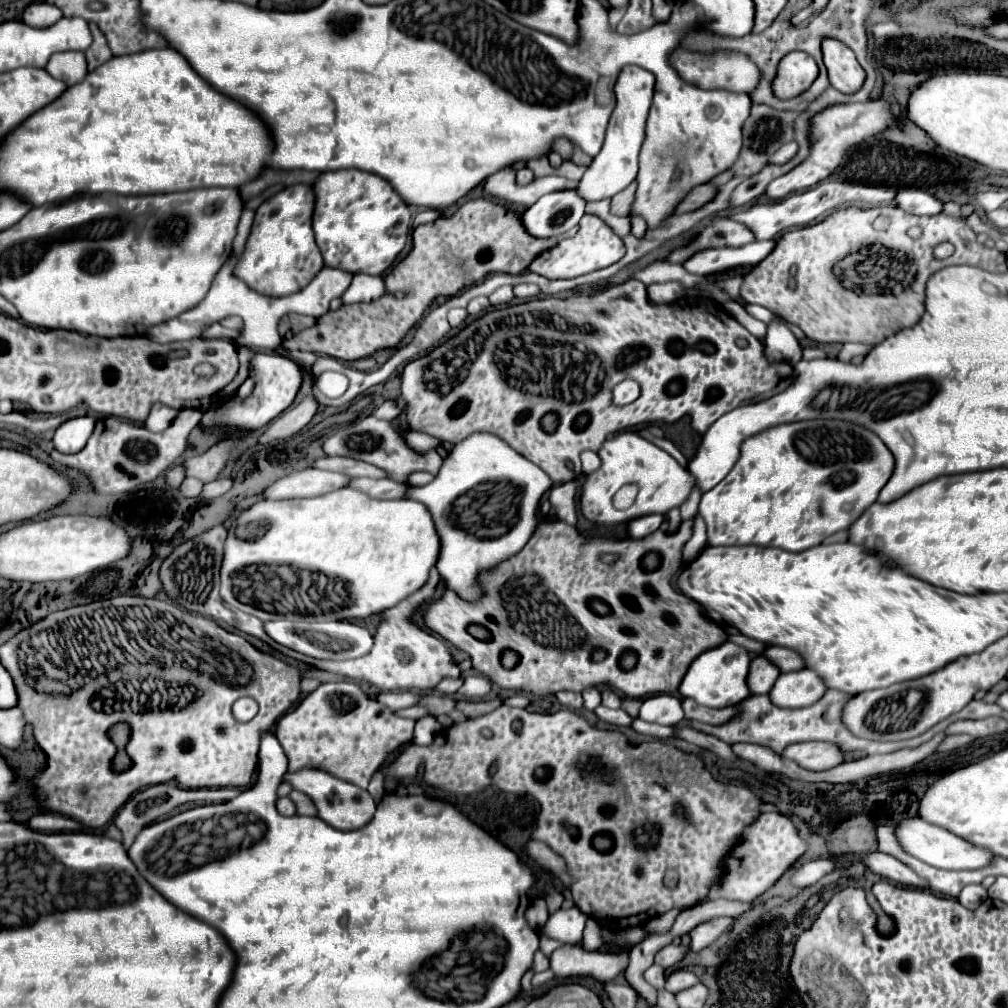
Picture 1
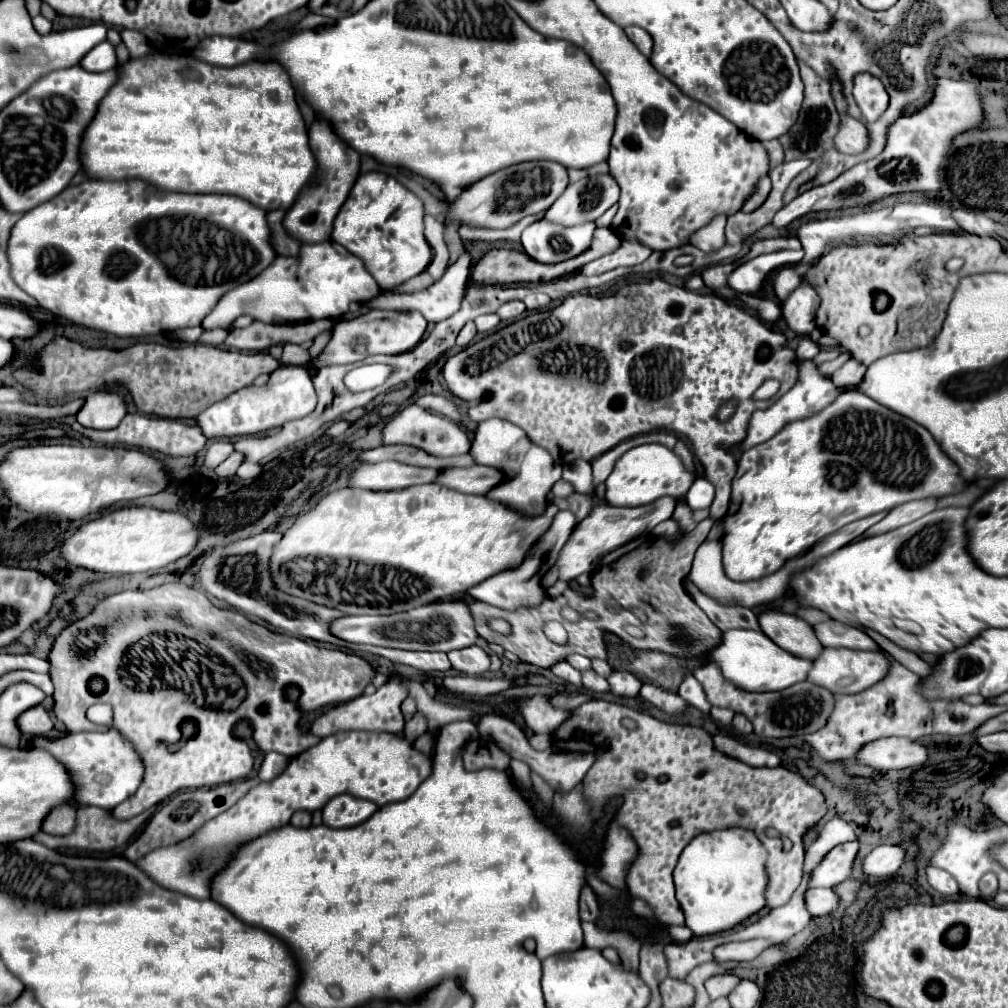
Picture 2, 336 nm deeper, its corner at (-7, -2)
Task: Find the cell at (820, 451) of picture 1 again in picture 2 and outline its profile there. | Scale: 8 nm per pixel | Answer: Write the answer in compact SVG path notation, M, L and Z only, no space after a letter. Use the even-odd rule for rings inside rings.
M846 390L822 412L790 422L774 438L740 456L732 480L730 506L722 518L724 572L738 582L764 578L854 520L896 508L910 500L956 494L967 484L958 476L956 464L940 450L926 428L884 408L858 390Z

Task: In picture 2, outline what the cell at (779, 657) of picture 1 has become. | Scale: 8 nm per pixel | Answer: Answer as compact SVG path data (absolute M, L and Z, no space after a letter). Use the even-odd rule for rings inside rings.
M826 620L814 626L816 638L824 648L849 648L854 650L878 650L878 644L865 632L850 628L836 620Z

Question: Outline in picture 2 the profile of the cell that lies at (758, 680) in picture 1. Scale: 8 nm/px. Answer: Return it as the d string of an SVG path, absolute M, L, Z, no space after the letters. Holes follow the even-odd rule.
M768 610L760 614L758 622L762 632L770 636L774 644L778 644L780 648L786 648L786 652L808 660L816 660L820 656L822 646L814 630L804 620L776 612L776 610Z

